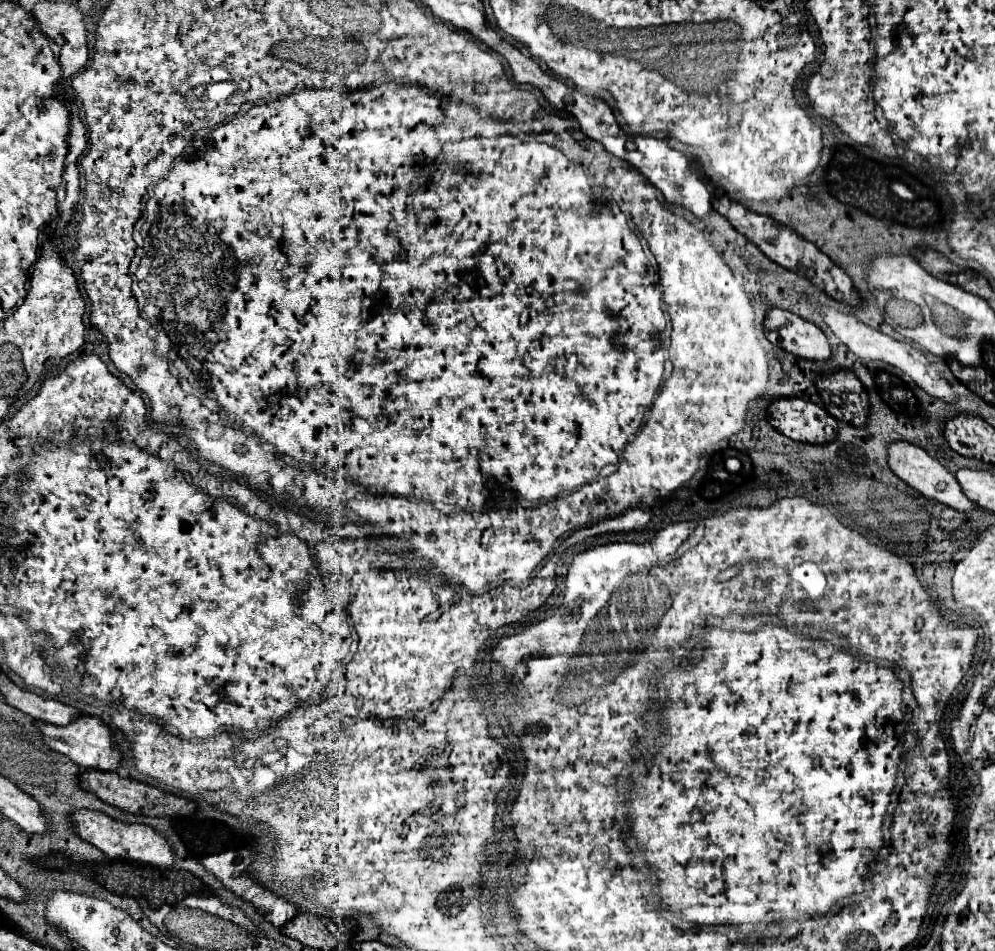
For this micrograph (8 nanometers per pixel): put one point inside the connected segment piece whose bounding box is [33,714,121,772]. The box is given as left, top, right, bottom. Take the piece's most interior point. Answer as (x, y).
(87, 741)

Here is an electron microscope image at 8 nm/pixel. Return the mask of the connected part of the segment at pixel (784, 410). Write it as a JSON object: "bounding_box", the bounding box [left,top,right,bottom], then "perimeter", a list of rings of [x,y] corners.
{"bounding_box":[767,398,837,444],"perimeter":[[[779,398],[771,402],[767,422],[797,442],[825,444],[837,436],[837,420],[823,406],[803,398]]]}

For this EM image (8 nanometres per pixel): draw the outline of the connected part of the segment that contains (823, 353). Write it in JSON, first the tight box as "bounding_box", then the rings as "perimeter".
{"bounding_box":[765,308,831,360],"perimeter":[[[771,308],[765,316],[767,340],[775,346],[807,360],[827,360],[831,346],[815,324],[781,308]]]}

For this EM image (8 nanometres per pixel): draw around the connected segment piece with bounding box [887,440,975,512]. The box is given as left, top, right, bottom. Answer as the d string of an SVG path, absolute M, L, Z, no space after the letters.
M891 442L889 444L889 450L887 450L887 462L889 462L889 468L903 480L907 482L911 488L919 490L925 498L931 498L931 500L937 500L949 508L955 508L959 512L969 512L969 510L975 510L973 502L969 502L969 498L965 498L965 494L961 494L961 488L957 484L957 478L955 474L951 474L945 466L941 466L941 462L933 456L929 456L923 448L915 446L915 444L909 444L909 442Z

